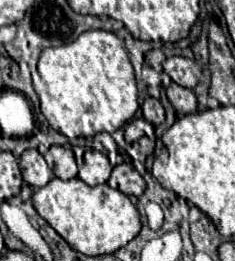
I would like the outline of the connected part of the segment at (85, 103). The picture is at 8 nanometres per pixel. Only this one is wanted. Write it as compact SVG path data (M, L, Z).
M88 30L80 34L74 42L58 46L58 48L48 48L42 52L38 60L38 72L40 76L32 76L32 83L40 102L40 110L46 116L48 124L72 138L92 138L98 132L116 132L122 128L138 110L138 88L136 88L136 78L134 78L134 68L128 60L124 40L118 38L114 32L106 30Z

